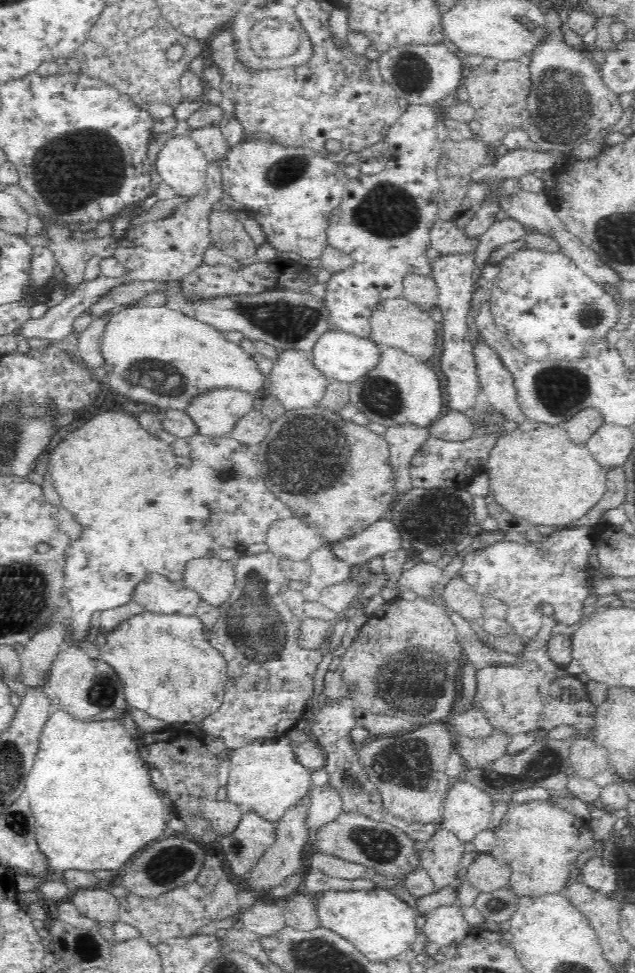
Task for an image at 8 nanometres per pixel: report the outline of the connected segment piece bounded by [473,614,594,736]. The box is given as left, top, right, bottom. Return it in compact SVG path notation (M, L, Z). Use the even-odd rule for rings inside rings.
M542 615L540 634L526 642L526 650L519 655L523 657L522 662L476 669L473 701L478 703L492 726L504 729L510 736L522 732L549 731L559 724L568 724L580 733L594 727L594 708L590 706L588 710L590 702L584 700L584 696L588 696L585 680L569 674L566 668L552 662L547 654L547 642L556 625L555 618Z

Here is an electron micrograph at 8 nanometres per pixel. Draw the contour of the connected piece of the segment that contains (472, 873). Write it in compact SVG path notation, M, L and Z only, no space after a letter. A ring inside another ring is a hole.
M489 852L474 856L474 860L466 866L466 872L466 878L479 892L490 893L498 888L508 888L510 871L507 864Z

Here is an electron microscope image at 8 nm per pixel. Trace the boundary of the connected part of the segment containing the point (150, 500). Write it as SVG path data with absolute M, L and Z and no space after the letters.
M116 410L116 412L100 412L96 414L94 418L90 418L88 422L84 422L80 428L68 432L62 442L58 442L52 450L50 450L50 476L52 476L52 482L54 482L54 488L56 492L60 494L60 500L62 504L78 518L78 522L84 526L84 534L82 538L78 538L78 542L74 544L74 548L68 548L68 558L66 558L66 566L64 566L64 572L66 572L66 596L68 596L70 623L68 624L68 641L82 642L88 637L88 630L90 629L90 620L94 612L104 612L106 610L118 608L128 604L130 600L130 592L132 588L142 580L142 576L146 576L146 572L162 572L164 576L172 576L172 578L180 578L182 570L184 570L184 564L186 560L190 558L196 558L200 552L206 550L206 546L210 546L212 542L212 536L210 536L210 528L208 528L208 522L210 522L210 512L208 512L208 506L202 502L202 500L188 500L188 496L184 492L180 492L178 484L170 484L170 476L174 472L174 452L172 448L158 440L154 434L146 432L136 418L128 416L126 412L122 410Z

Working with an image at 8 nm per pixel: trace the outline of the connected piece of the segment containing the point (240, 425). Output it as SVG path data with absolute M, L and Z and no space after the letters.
M259 407L250 409L244 413L228 432L228 436L234 440L245 443L253 449L267 435L271 420L268 420L261 412Z

